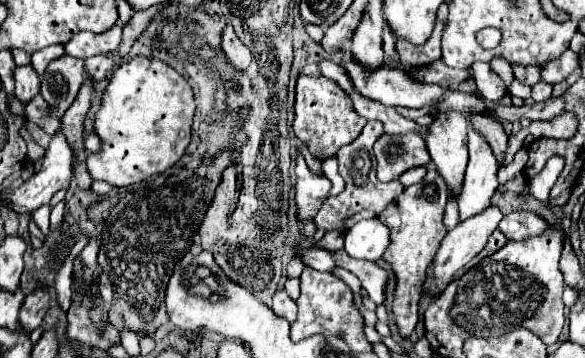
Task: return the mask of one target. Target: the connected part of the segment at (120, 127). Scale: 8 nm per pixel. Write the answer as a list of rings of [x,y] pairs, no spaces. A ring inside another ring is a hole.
[[[136,57],[136,59],[120,65],[114,71],[114,75],[104,91],[102,109],[96,115],[94,127],[102,139],[102,151],[94,153],[86,159],[90,177],[94,181],[100,179],[100,181],[108,181],[116,187],[126,187],[126,185],[138,183],[142,179],[148,179],[150,175],[164,173],[184,155],[184,151],[190,143],[194,111],[196,111],[196,103],[194,103],[192,87],[186,83],[186,79],[176,69],[172,69],[164,61]]]

